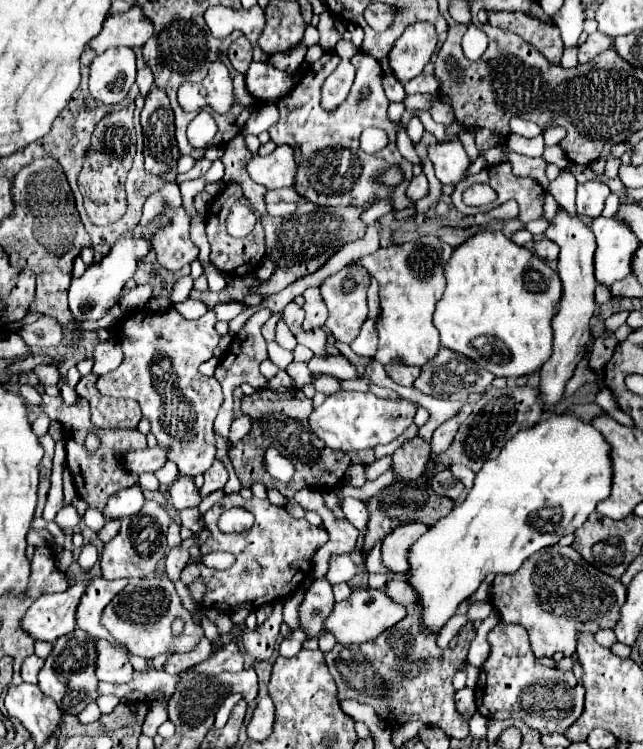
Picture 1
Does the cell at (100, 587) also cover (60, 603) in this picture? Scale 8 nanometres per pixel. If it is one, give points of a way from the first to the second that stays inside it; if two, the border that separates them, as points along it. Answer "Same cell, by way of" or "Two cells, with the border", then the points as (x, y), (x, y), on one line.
Two cells, with the border (77, 629), (77, 605), (80, 603), (82, 596), (84, 596), (85, 587), (88, 587), (90, 579)

